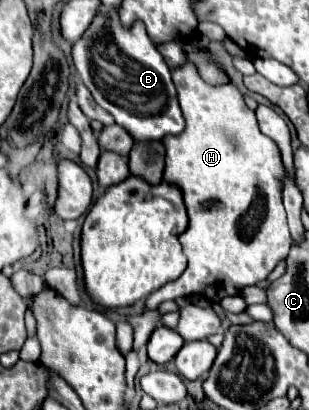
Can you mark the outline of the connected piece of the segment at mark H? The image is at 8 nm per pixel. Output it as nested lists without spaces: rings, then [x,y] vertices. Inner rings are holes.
[[[185,64],[173,70],[173,82],[187,126],[183,134],[163,138],[167,148],[163,178],[181,186],[185,196],[189,228],[179,236],[179,242],[183,246],[183,254],[187,256],[187,268],[177,280],[167,282],[145,300],[147,310],[155,310],[165,300],[187,296],[201,296],[213,304],[221,302],[225,296],[237,296],[243,288],[265,280],[277,262],[287,258],[291,248],[285,208],[281,202],[281,182],[285,176],[283,162],[275,142],[261,134],[255,112],[247,108],[243,94],[233,84],[205,84],[193,64]],[[219,290],[223,290],[223,296],[217,296]]]

